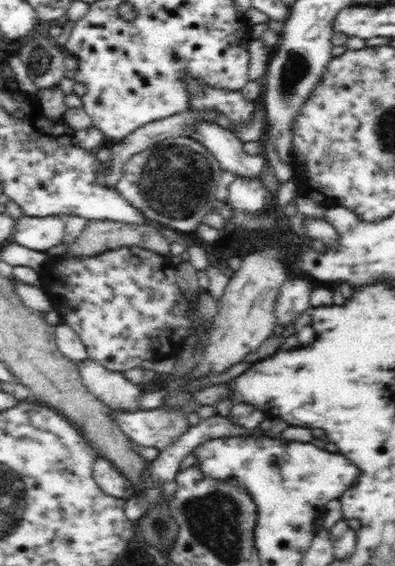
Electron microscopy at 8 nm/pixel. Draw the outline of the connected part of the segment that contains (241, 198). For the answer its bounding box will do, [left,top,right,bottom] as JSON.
[225,176,268,212]

